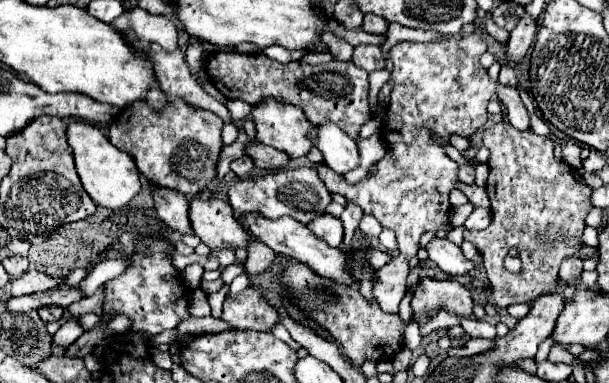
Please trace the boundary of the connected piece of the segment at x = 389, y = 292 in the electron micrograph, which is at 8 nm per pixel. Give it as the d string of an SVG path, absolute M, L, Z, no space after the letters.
M478 32L466 38L448 36L442 42L396 44L390 52L394 62L394 70L390 72L392 92L386 108L388 116L382 124L388 152L378 162L376 172L356 184L348 184L342 174L336 174L326 164L318 166L318 174L330 192L342 194L348 202L358 204L364 214L374 216L384 228L396 232L400 254L376 270L374 276L374 296L384 312L398 312L398 304L407 291L409 260L418 252L420 236L424 232L452 230L448 202L452 188L462 190L470 202L488 210L486 187L462 184L456 176L458 164L450 160L444 146L436 142L450 142L452 134L472 136L480 126L484 126L488 118L486 104L498 88L498 82L494 82L480 66L480 56L484 52L486 42Z

